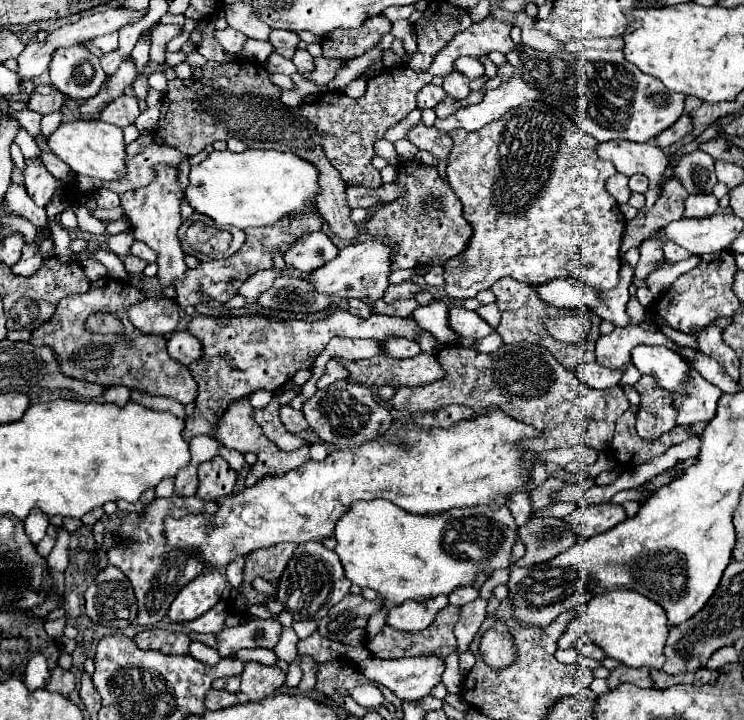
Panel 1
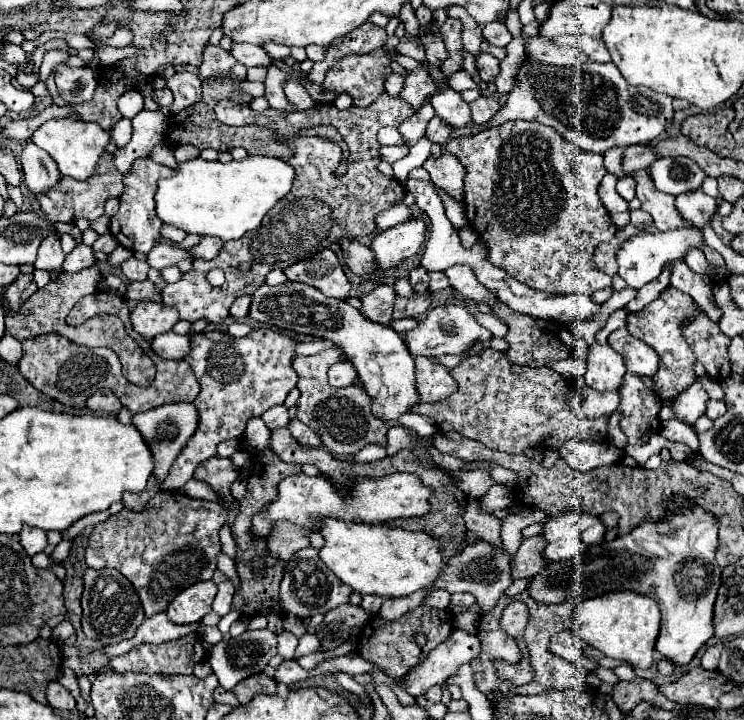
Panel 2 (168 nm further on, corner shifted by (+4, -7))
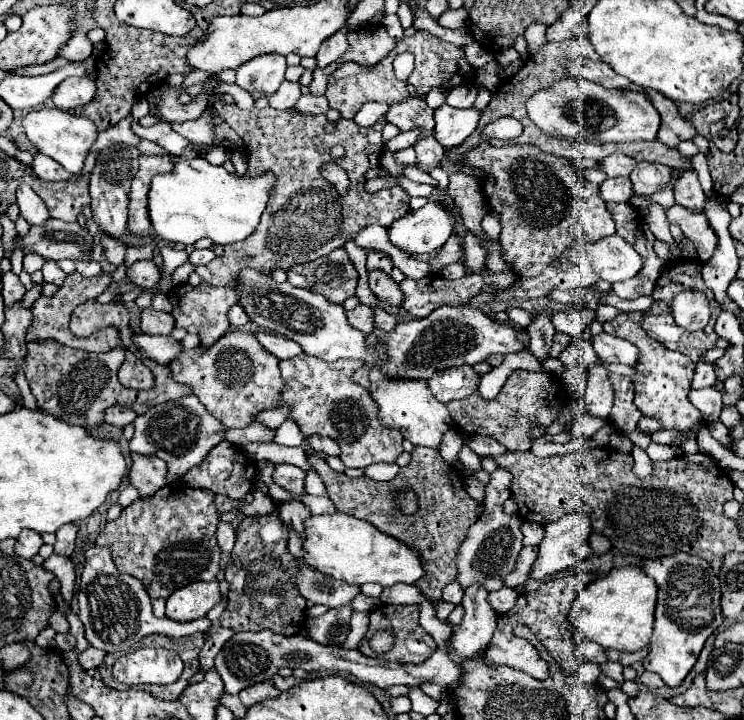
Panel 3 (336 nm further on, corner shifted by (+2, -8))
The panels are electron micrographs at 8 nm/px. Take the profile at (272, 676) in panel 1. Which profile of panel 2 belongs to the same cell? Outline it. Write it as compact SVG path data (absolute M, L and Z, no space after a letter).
M255 674L255 676L249 676L243 682L239 682L233 692L235 692L235 696L239 698L241 704L247 704L257 694L275 694L277 682L267 674Z

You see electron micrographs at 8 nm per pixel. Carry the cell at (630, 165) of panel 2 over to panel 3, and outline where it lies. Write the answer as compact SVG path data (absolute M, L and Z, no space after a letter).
M613 153L611 157L601 161L601 167L605 169L607 177L619 177L619 175L631 175L631 171L635 169L637 161L623 155L623 153Z

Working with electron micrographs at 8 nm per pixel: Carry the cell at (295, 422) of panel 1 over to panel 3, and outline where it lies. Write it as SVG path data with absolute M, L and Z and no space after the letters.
M311 435L311 437L307 437L307 443L309 443L309 447L311 447L315 453L339 455L339 445L337 445L333 439L319 437L319 435Z

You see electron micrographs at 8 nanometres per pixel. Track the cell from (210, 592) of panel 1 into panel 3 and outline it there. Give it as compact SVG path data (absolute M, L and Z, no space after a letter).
M195 581L177 589L167 599L167 617L173 621L195 621L207 615L221 601L219 581Z

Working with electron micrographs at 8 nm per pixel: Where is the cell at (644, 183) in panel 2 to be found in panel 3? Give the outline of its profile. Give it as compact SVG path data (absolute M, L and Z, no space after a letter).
M677 203L667 207L665 215L667 215L667 221L671 225L679 225L681 231L685 233L685 237L693 241L701 261L707 261L713 255L713 251L715 251L715 233L711 231L709 223L705 221L705 215L687 211L685 207L681 207Z

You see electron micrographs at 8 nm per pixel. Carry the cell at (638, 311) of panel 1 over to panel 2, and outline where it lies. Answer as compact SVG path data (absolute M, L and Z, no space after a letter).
M619 328L609 336L609 346L623 356L623 362L629 372L637 376L649 376L659 370L659 356L645 342L633 338L627 328Z

